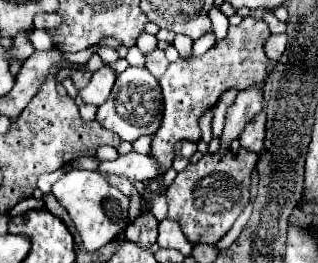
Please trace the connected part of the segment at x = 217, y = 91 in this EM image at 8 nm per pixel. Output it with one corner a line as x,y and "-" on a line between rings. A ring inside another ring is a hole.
245,17
241,25
229,27
229,33
223,41
215,43
203,57
191,57
191,59
179,59
169,65
163,77
159,79
161,89
163,89
163,101
165,101
165,113
163,113
163,123
159,131
153,135
151,141
151,155
159,163
159,175
151,179
147,185
149,195
161,195
161,177
165,171
171,167
171,161
175,157
175,143
181,139
189,141
199,141
201,131
199,131
199,117
211,109
217,99
221,97
223,91
227,89
245,89
255,83
263,83
269,75
269,59
263,51
263,43
269,37
269,29
261,19
255,17

